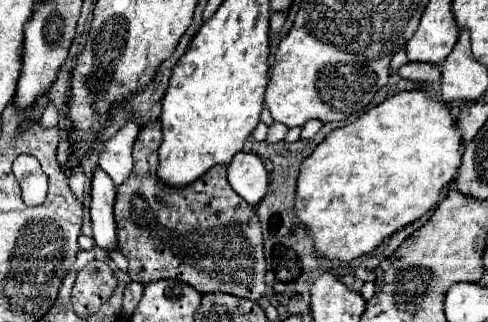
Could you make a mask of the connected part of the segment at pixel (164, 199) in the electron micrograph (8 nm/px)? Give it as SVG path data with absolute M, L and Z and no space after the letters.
M158 120L148 122L134 144L134 168L124 184L118 186L116 204L114 204L114 220L118 226L118 250L128 258L128 274L132 280L140 280L142 284L174 278L182 282L190 282L200 294L206 292L228 292L240 298L258 300L264 296L264 238L260 230L260 222L256 210L240 198L226 180L226 168L208 170L206 176L198 178L186 186L186 190L166 190L158 178L154 178L154 170L158 168L158 146L162 142L162 126Z

